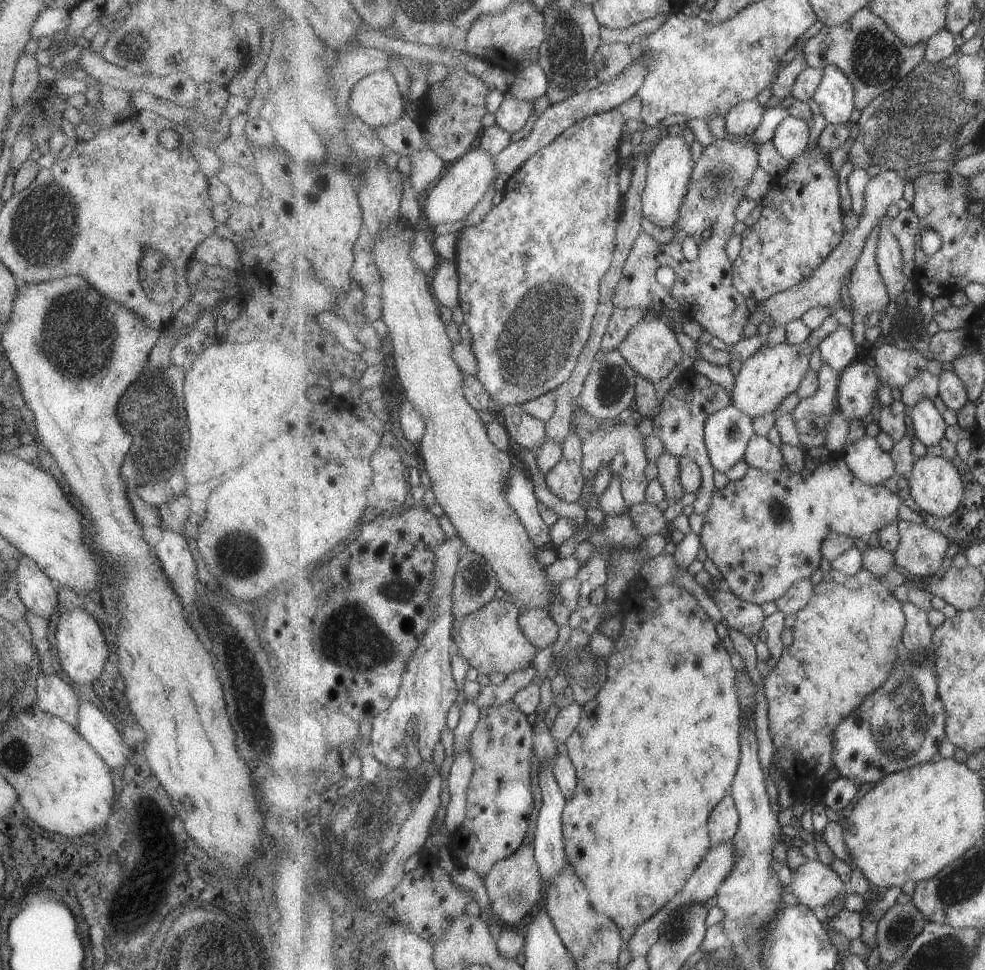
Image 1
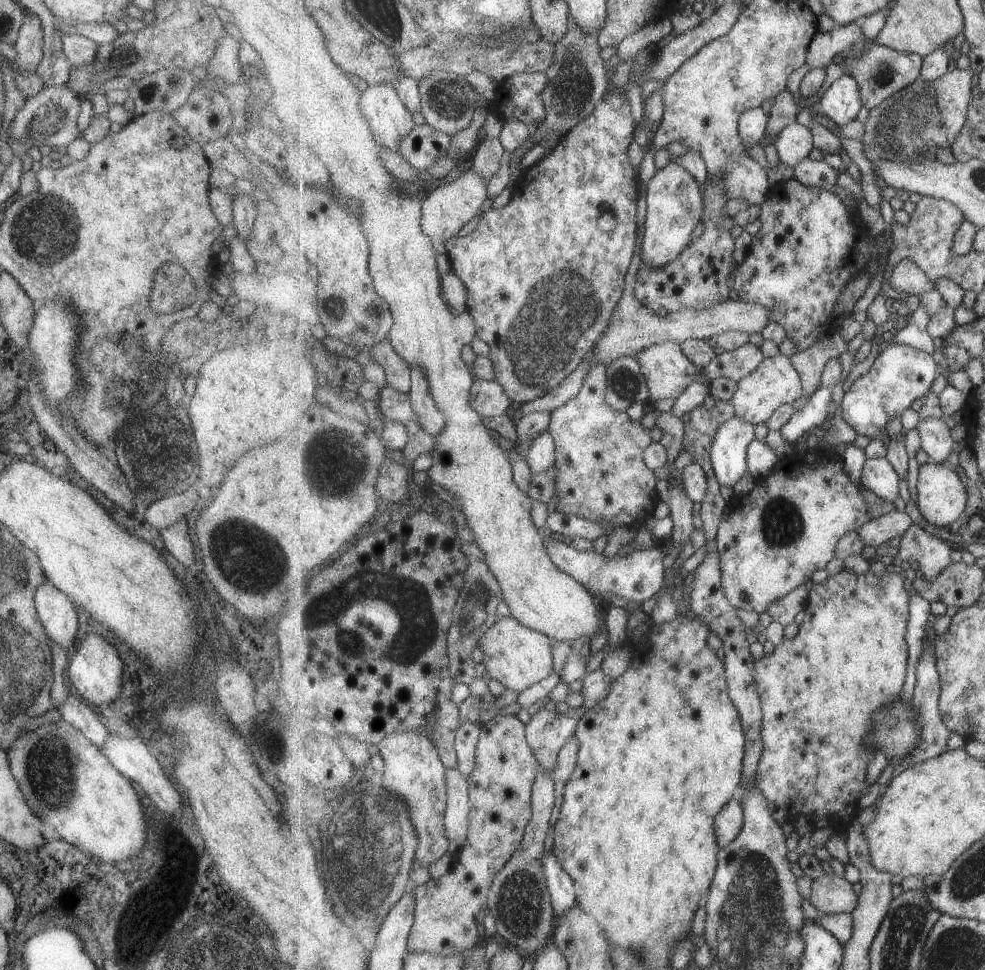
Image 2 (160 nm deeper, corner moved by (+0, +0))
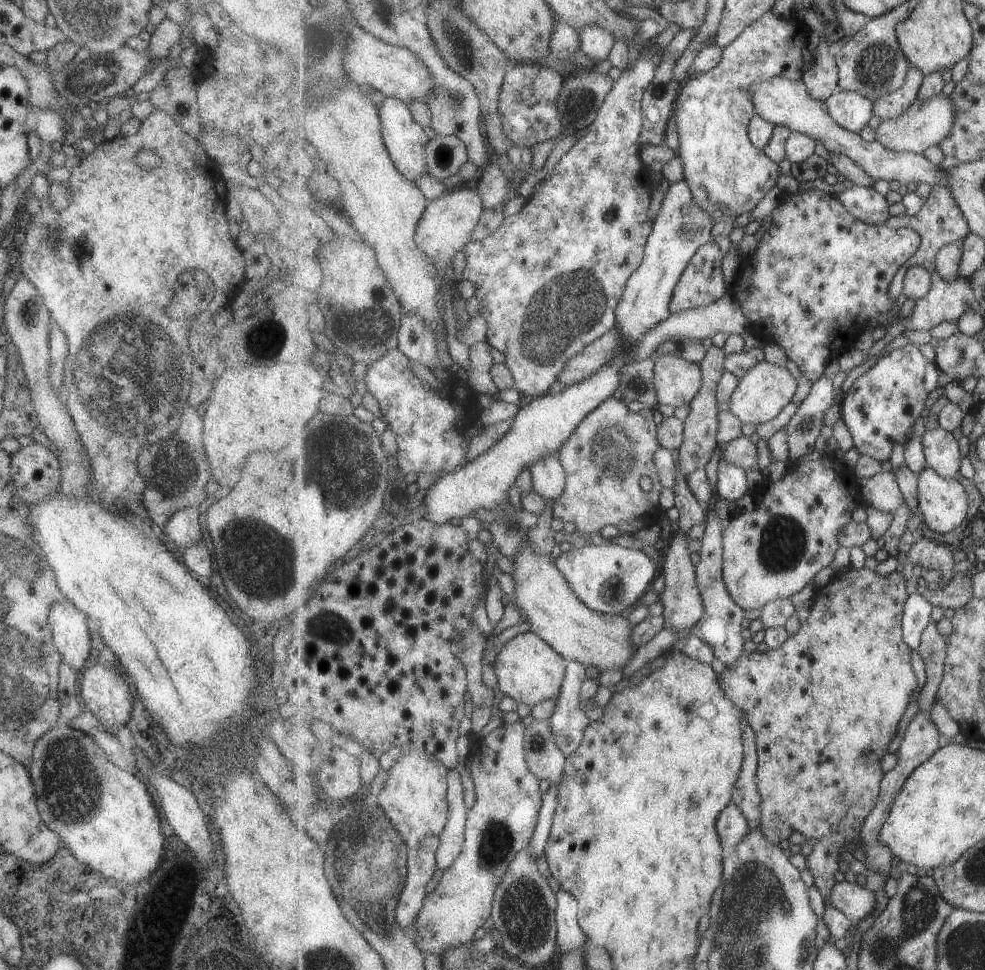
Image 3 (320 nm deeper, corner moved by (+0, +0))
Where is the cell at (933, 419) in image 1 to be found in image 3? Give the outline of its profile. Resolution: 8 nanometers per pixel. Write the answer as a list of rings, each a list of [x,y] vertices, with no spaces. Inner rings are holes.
[[[939,426],[927,430],[924,434],[924,451],[929,467],[942,477],[953,479],[961,468],[961,452],[959,442],[951,432]]]

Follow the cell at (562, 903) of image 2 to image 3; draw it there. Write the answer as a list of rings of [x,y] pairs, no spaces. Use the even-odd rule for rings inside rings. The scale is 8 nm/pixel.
[[[563,888],[556,895],[558,896],[558,907],[556,910],[558,946],[561,954],[563,954],[590,942],[578,917],[580,906],[577,897]]]

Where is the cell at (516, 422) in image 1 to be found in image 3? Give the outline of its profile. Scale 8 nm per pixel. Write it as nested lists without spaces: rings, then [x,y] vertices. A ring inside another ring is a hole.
[[[546,455],[541,462],[532,466],[534,490],[546,499],[555,502],[566,489],[567,471],[558,457]]]

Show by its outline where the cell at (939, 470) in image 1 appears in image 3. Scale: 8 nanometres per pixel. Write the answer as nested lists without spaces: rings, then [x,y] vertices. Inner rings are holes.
[[[927,467],[918,480],[923,520],[938,533],[948,533],[965,522],[969,512],[968,492],[956,478],[946,479]]]

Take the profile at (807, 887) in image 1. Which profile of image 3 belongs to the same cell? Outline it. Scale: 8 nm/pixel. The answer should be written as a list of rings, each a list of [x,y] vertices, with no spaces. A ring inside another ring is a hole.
[[[843,881],[834,886],[834,892],[830,896],[830,906],[844,912],[857,924],[876,912],[878,898],[875,892],[857,885],[857,883],[850,884]]]

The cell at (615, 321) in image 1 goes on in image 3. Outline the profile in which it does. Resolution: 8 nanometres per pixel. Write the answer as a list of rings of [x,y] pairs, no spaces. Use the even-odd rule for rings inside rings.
[[[618,395],[609,397],[575,430],[574,436],[562,446],[558,457],[567,471],[565,492],[553,502],[553,518],[563,522],[572,522],[581,534],[600,531],[607,525],[615,525],[621,532],[634,534],[641,528],[656,524],[664,510],[659,505],[659,494],[664,484],[660,478],[658,466],[654,458],[661,448],[657,440],[657,424],[653,418],[653,410],[645,408],[639,412],[632,411],[627,402]],[[648,476],[653,487],[645,492],[641,488],[641,478]]]

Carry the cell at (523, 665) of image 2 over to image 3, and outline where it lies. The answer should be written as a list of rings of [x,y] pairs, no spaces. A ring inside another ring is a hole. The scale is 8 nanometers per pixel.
[[[533,631],[518,634],[510,641],[503,644],[494,662],[495,673],[497,674],[497,688],[503,694],[510,696],[517,703],[525,703],[532,708],[539,702],[548,698],[555,698],[562,693],[562,686],[565,682],[569,661],[554,647]]]

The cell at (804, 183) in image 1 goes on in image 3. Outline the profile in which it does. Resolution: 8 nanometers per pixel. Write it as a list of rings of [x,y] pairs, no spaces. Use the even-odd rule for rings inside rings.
[[[815,184],[808,191],[798,190],[782,203],[778,202],[777,207],[774,209],[772,224],[757,244],[754,253],[743,261],[745,268],[743,268],[741,280],[735,284],[735,298],[740,302],[743,312],[747,315],[750,322],[765,328],[775,338],[774,342],[786,350],[788,358],[797,364],[801,374],[815,382],[823,377],[829,361],[852,348],[857,334],[863,328],[873,322],[878,323],[879,327],[887,325],[891,308],[895,308],[895,305],[900,303],[892,299],[890,286],[903,264],[919,250],[921,243],[922,236],[912,228],[894,229],[886,225],[868,225],[860,221],[858,218],[855,218],[854,214],[851,214],[850,210],[847,210],[845,204],[841,202],[841,199],[837,198],[835,193],[829,192],[828,189],[823,188],[819,184]]]

